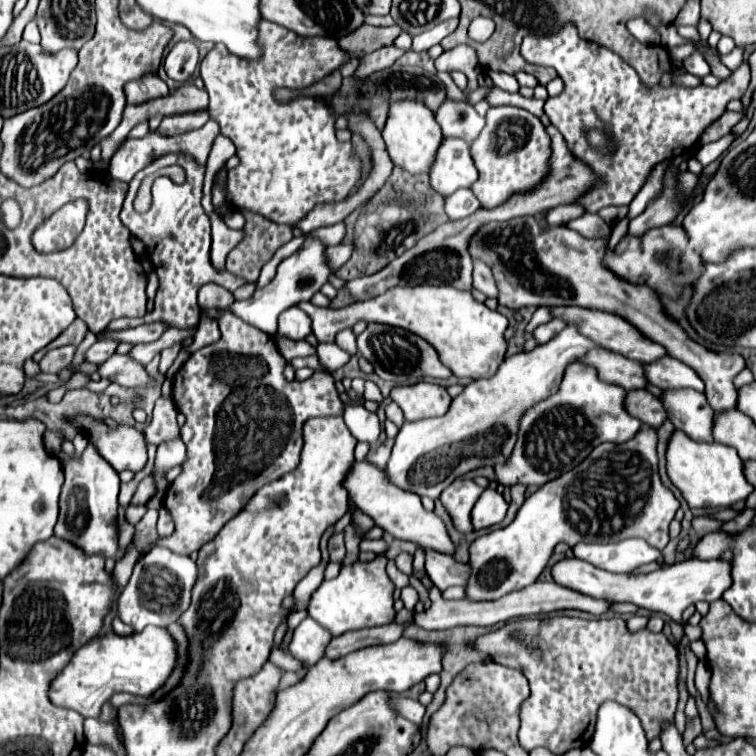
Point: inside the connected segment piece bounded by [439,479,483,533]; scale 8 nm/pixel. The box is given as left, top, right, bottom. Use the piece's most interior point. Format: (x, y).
(459, 498)

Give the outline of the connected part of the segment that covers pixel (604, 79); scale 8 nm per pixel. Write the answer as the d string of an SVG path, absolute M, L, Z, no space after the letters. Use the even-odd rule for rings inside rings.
M567 22L553 35L527 35L521 45L525 61L535 65L553 67L563 79L565 89L557 97L545 101L545 113L565 137L573 157L591 167L597 181L589 191L575 201L587 213L597 213L607 205L629 205L637 195L649 171L689 151L701 137L701 133L723 115L725 105L731 99L741 99L749 85L749 65L741 63L737 71L717 87L685 87L685 85L653 85L647 87L637 71L627 65L617 53L585 41L579 37L572 22ZM585 129L603 129L611 133L617 147L615 153L601 157L589 147Z

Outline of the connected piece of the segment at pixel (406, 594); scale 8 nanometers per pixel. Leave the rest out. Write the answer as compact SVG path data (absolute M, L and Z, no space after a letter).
M405 587L405 589L401 591L401 601L405 603L405 609L407 609L407 611L413 611L413 609L415 609L415 603L419 601L419 596L415 593L415 589Z

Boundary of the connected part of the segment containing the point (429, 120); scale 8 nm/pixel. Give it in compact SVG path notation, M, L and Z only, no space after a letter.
M419 101L391 103L389 117L387 117L387 123L383 129L383 139L385 139L391 161L411 175L429 175L431 161L435 161L435 153L437 153L439 145L443 143L441 127L435 121L433 111L427 109Z

